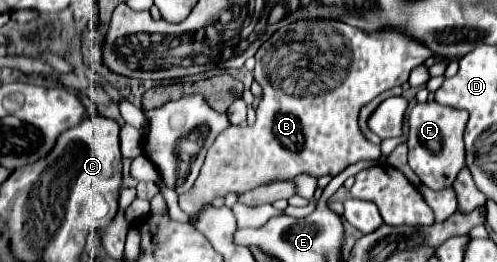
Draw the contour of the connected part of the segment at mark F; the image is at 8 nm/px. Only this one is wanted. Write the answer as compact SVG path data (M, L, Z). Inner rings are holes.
M438 101L416 103L408 117L408 163L412 171L420 177L420 181L430 187L432 191L440 191L452 187L454 179L462 171L464 157L464 129L468 123L468 113L440 105Z

